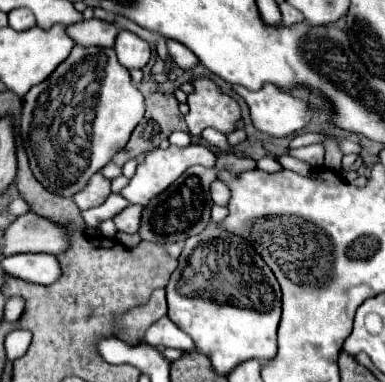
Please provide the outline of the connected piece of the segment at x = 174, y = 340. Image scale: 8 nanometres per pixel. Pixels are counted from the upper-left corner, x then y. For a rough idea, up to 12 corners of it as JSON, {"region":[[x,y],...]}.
{"region":[[168,317],[148,327],[148,343],[182,351],[194,341]]}

